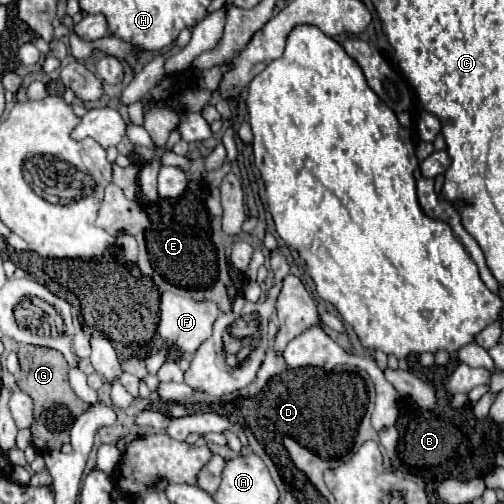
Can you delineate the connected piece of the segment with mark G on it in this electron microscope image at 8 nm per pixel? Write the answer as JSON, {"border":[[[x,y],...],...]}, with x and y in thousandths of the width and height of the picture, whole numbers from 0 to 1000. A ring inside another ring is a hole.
{"border":[[[44,685],[36,696],[40,712],[40,752],[36,768],[56,780],[67,796],[67,839],[60,847],[63,855],[63,879],[79,899],[119,891],[127,879],[139,875],[139,847],[151,827],[159,827],[175,804],[151,788],[151,780],[135,764],[135,720],[123,700],[95,692],[95,688],[71,688],[71,685]]]}

